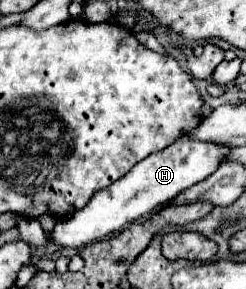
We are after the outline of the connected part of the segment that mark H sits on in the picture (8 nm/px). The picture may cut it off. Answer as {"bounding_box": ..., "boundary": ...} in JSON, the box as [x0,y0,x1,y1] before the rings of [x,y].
{"bounding_box":[18,137,230,247],"boundary":[[[188,137],[176,139],[172,145],[168,145],[162,151],[156,151],[142,159],[136,167],[130,169],[126,177],[116,181],[116,185],[102,189],[94,195],[94,199],[88,203],[88,207],[72,213],[72,217],[58,219],[52,239],[46,239],[40,223],[36,219],[20,219],[18,231],[24,241],[28,241],[32,247],[40,247],[44,243],[54,243],[62,247],[84,247],[88,243],[100,241],[110,233],[116,233],[124,229],[126,225],[134,223],[142,215],[152,213],[156,207],[164,207],[170,203],[176,195],[186,191],[188,187],[196,185],[198,181],[204,181],[210,177],[218,165],[228,157],[230,149],[226,145],[214,145],[204,141],[192,141]]]}

